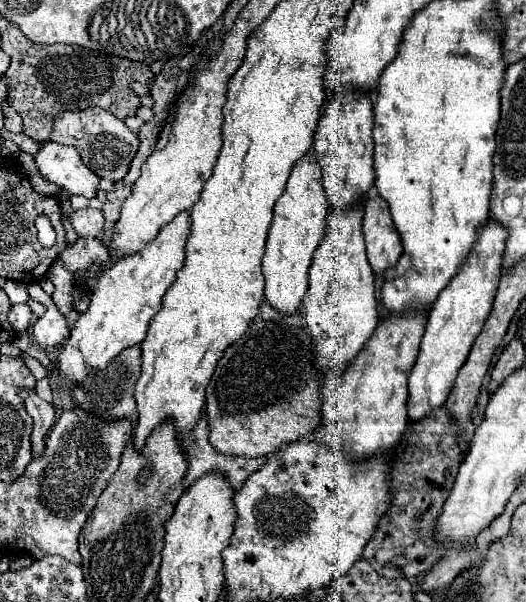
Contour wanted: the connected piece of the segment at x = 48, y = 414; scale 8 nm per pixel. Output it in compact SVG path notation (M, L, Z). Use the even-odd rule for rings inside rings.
M21 391L25 401L27 413L33 419L33 433L31 433L31 453L33 457L41 457L45 451L45 437L55 423L55 409L51 403L37 397L35 391Z

